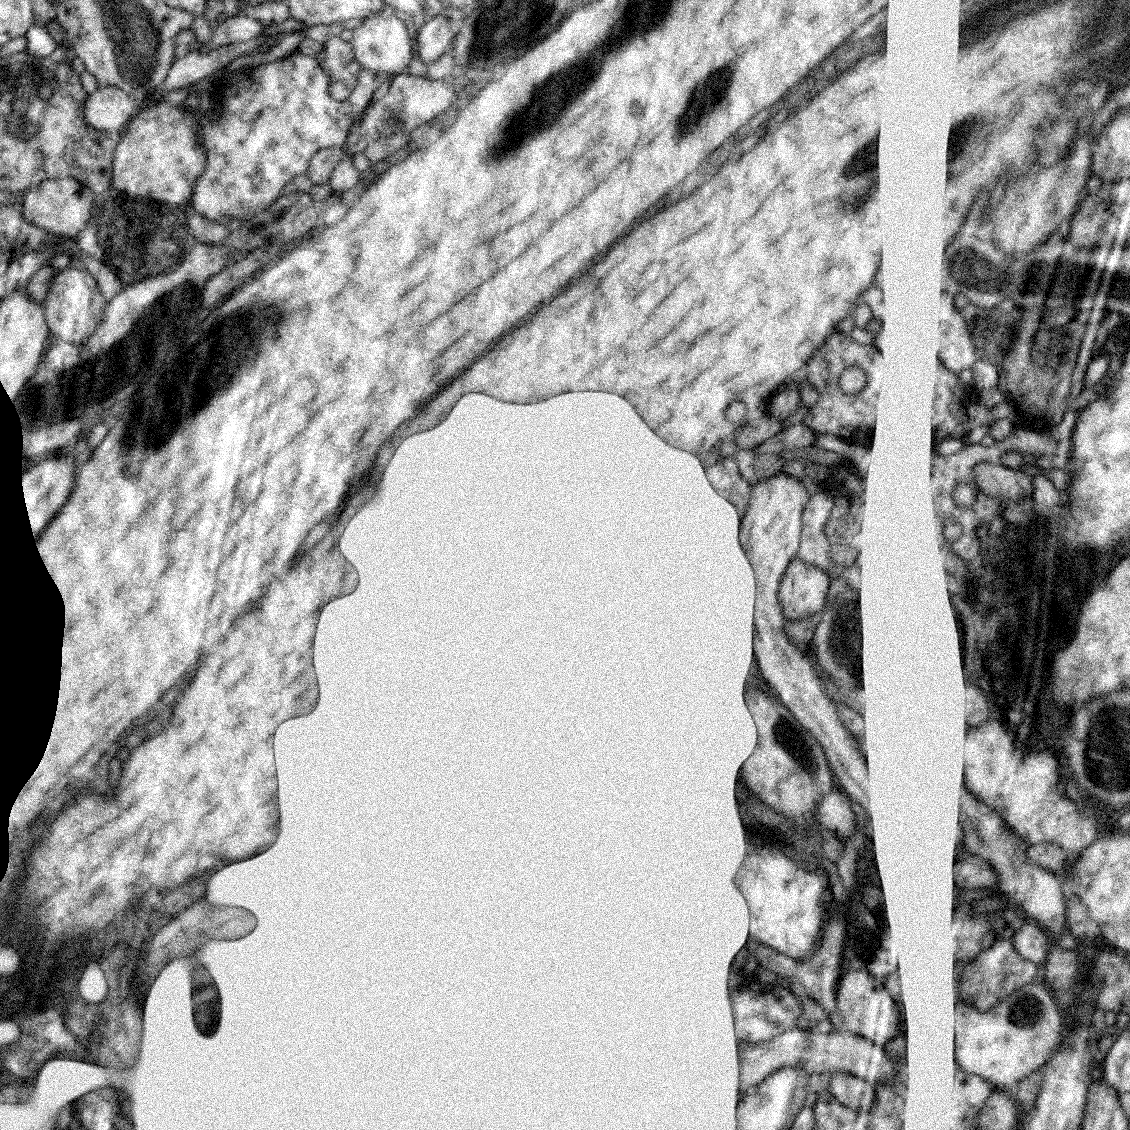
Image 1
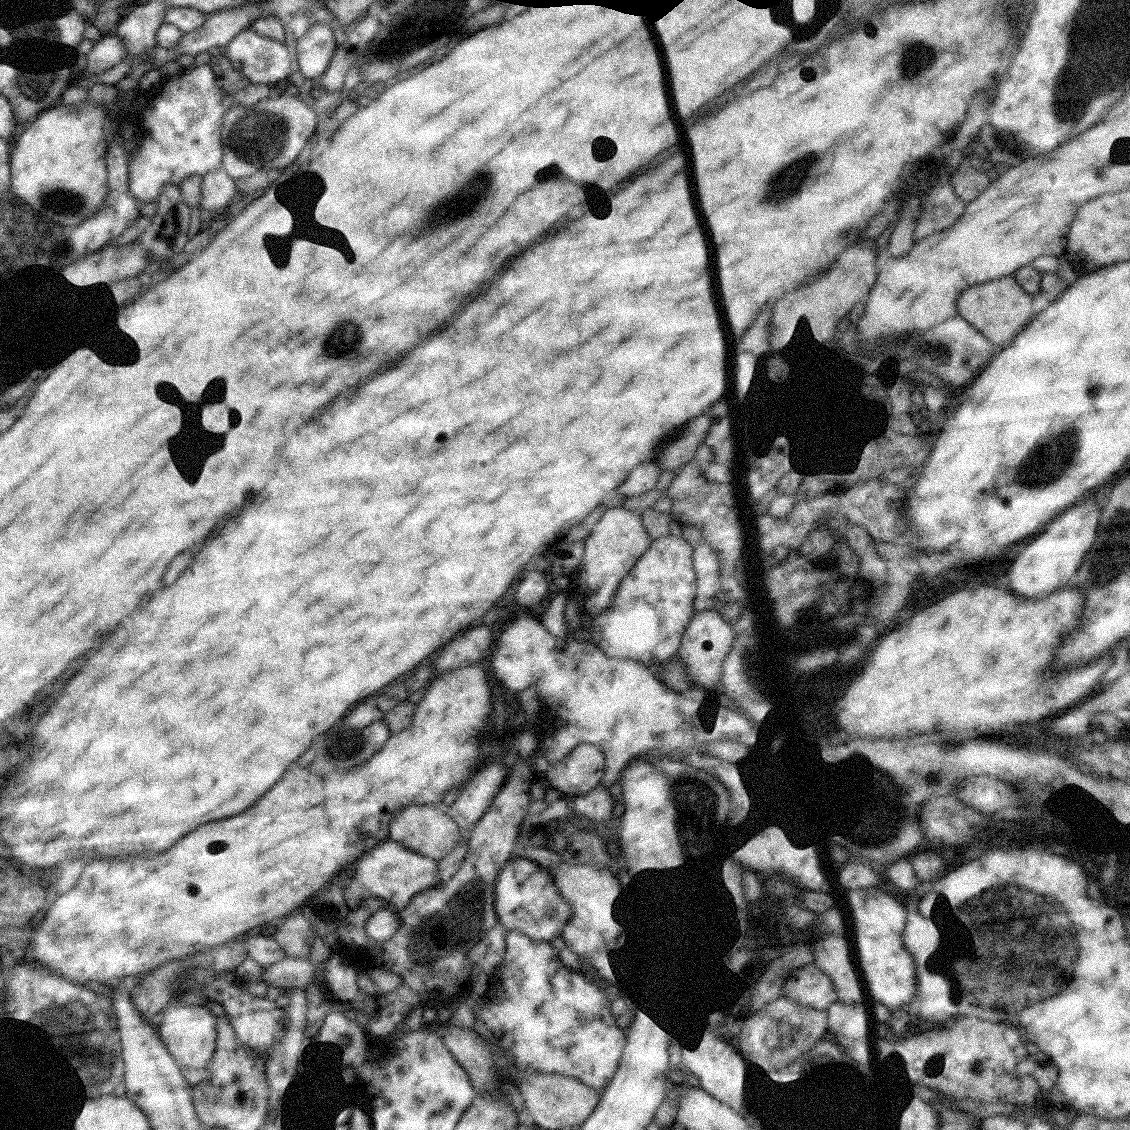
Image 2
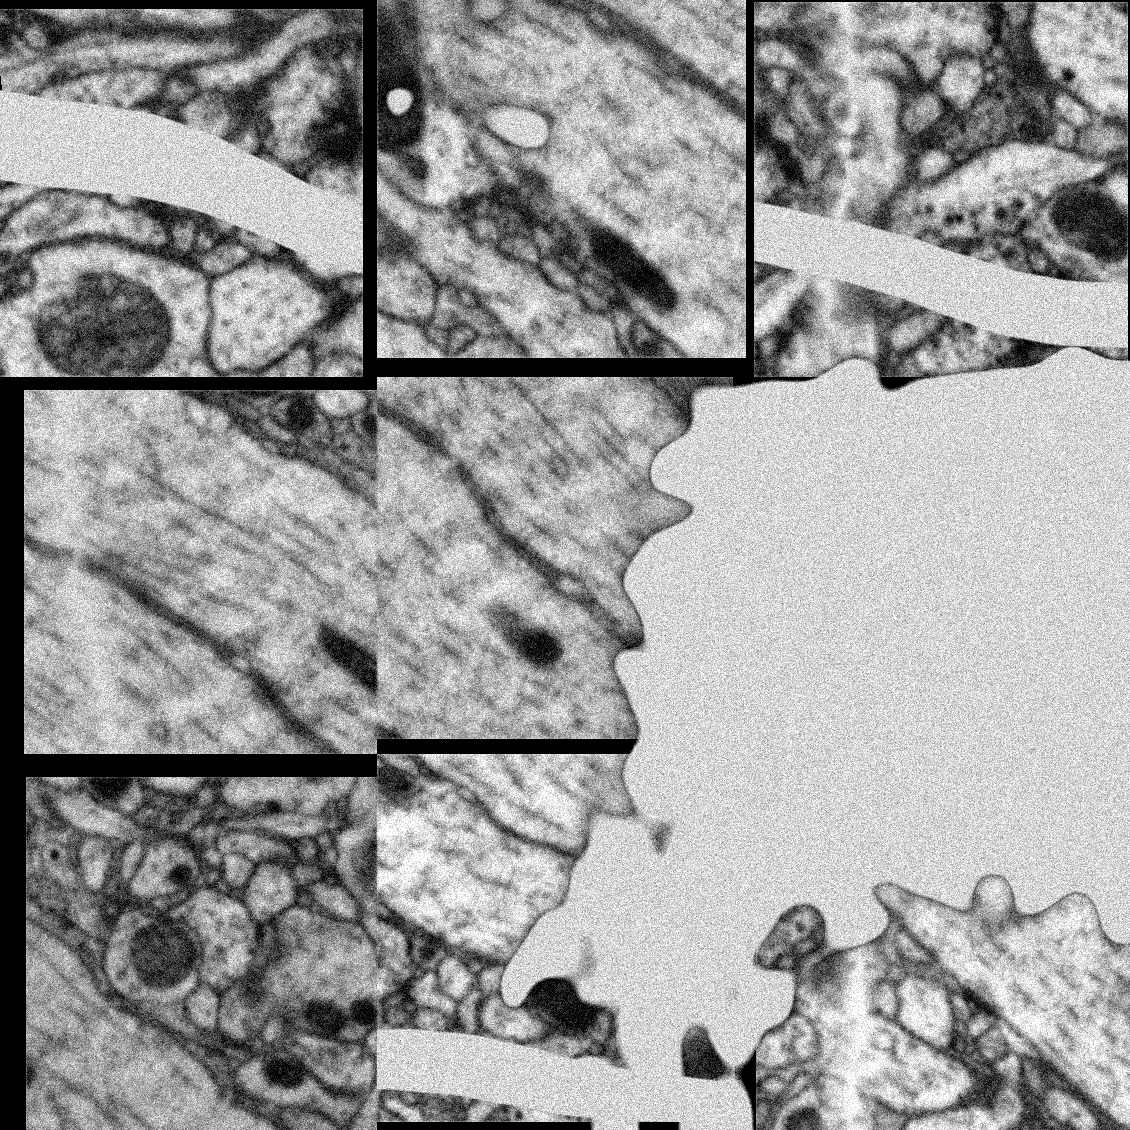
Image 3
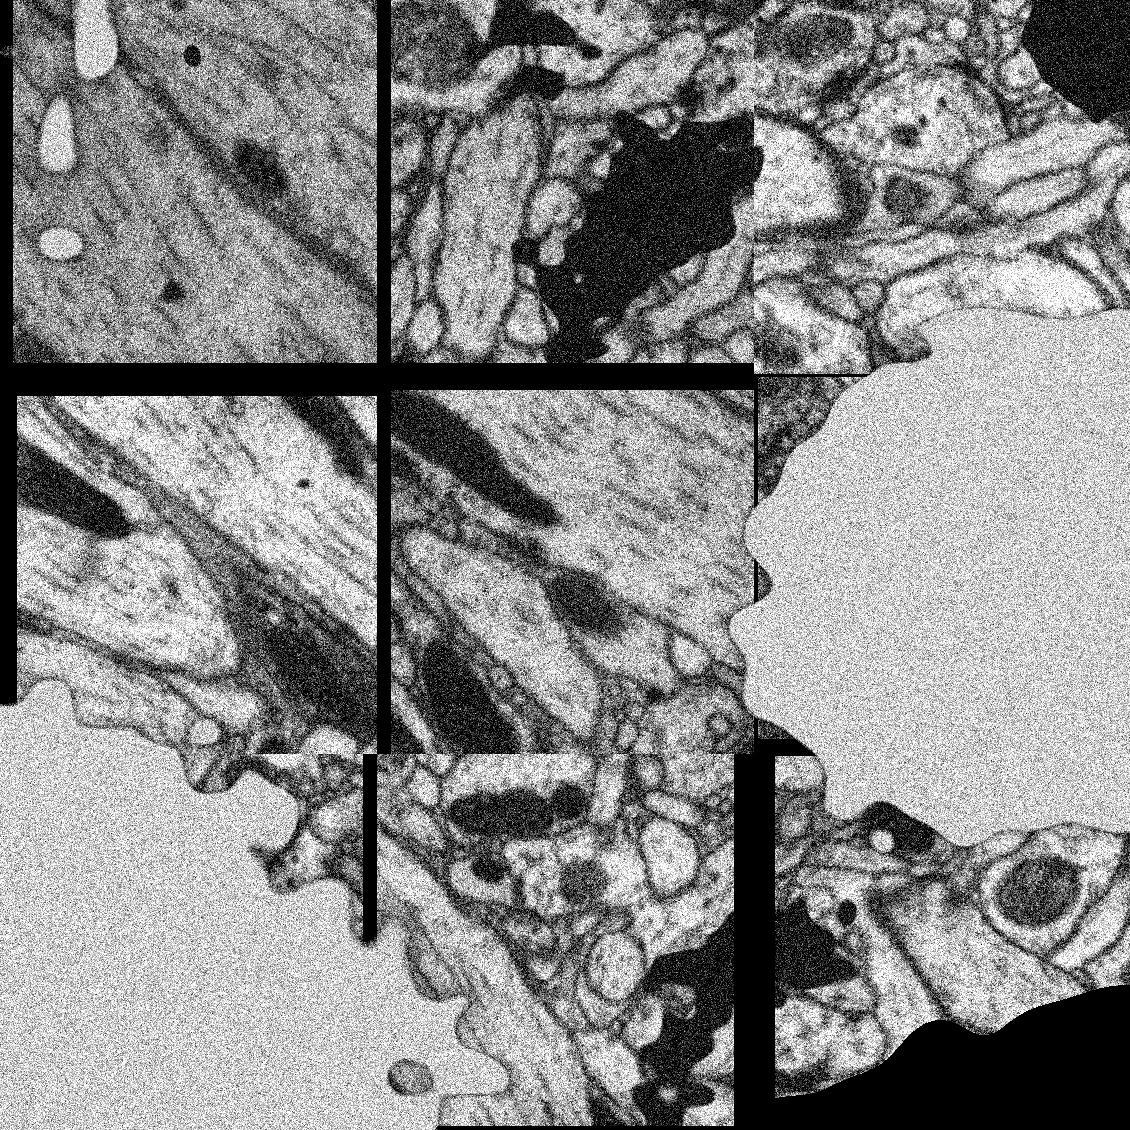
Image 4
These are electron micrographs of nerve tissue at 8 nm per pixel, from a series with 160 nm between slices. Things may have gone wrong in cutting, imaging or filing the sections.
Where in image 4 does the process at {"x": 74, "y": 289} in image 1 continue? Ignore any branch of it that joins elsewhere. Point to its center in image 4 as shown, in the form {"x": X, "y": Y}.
{"x": 614, "y": 966}

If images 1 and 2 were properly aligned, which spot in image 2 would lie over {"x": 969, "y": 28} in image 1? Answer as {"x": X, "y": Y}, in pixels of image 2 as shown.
{"x": 781, "y": 84}

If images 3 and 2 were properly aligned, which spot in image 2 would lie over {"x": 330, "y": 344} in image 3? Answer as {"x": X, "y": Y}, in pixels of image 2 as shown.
{"x": 805, "y": 955}

